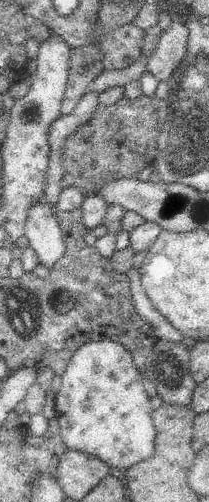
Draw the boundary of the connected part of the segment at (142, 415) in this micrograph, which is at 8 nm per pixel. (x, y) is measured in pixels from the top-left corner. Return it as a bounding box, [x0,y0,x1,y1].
[55,341,158,470]

